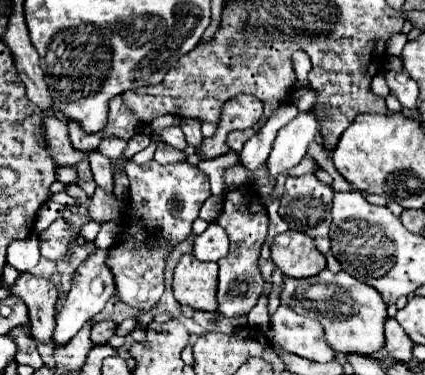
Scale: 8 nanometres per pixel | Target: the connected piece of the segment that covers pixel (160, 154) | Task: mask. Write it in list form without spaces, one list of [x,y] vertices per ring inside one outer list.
[[[157,148],[157,152],[155,152],[155,160],[157,160],[159,164],[173,164],[173,162],[181,162],[181,160],[185,160],[185,152],[175,150],[175,148],[165,148],[165,150]]]

